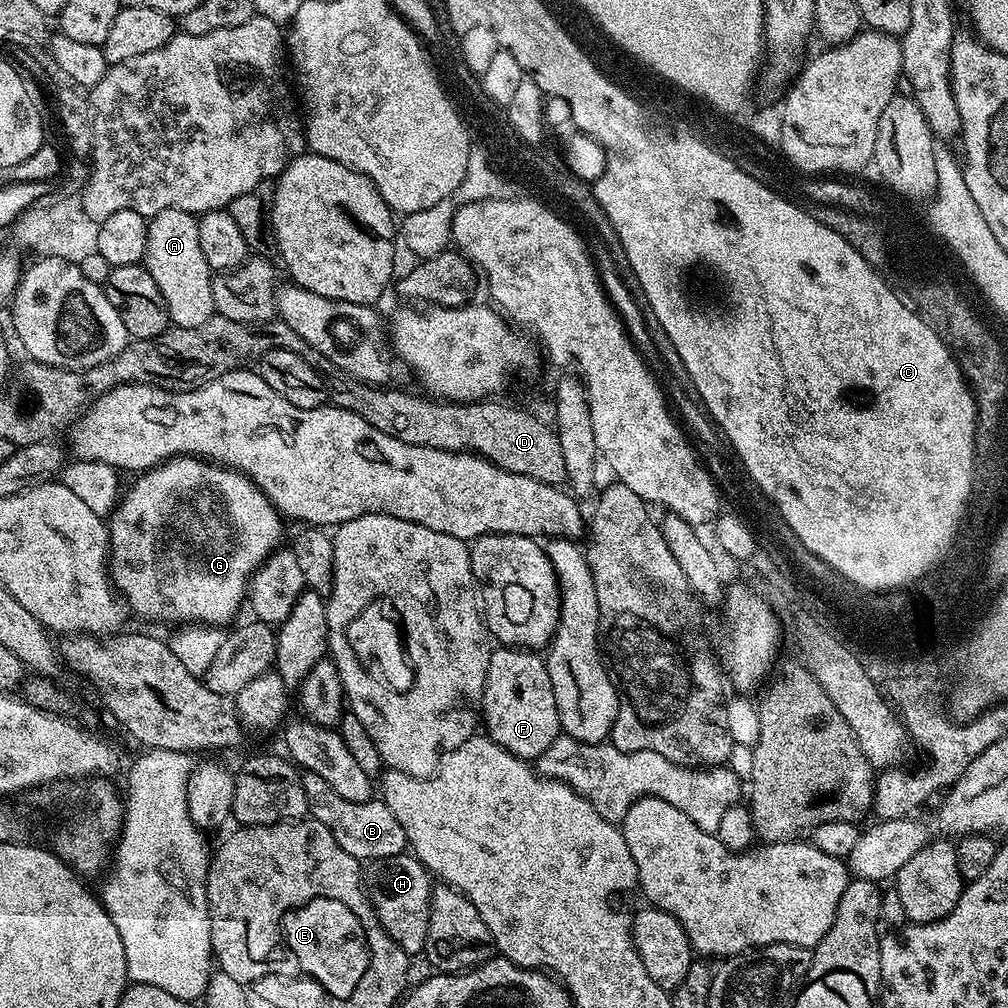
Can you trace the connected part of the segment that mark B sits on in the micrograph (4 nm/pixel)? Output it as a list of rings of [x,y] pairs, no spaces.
[[[304,772],[301,775],[301,784],[305,788],[311,819],[329,828],[342,846],[342,850],[346,850],[346,854],[350,854],[355,860],[361,862],[385,860],[391,856],[401,855],[408,848],[408,839],[402,830],[402,825],[398,822],[398,818],[394,818],[390,806],[386,806],[383,799],[349,802],[313,772]]]

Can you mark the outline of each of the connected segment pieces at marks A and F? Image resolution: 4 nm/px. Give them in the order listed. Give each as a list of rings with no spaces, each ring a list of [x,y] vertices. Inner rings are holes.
[[[162,210],[148,222],[146,234],[146,254],[143,265],[150,270],[162,298],[166,298],[169,321],[177,328],[202,326],[216,311],[213,271],[208,267],[202,246],[198,242],[198,219],[186,210]]]
[[[500,646],[490,658],[484,683],[482,724],[486,734],[498,746],[532,762],[562,735],[558,706],[554,702],[554,686],[550,686],[548,665],[543,655],[532,650]]]

